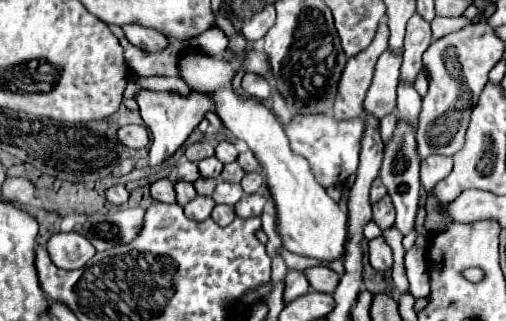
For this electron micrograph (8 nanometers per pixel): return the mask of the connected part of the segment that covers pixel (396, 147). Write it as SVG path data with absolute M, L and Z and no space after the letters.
M400 119L394 131L394 137L384 149L384 161L380 169L380 177L384 185L388 187L388 195L392 197L392 203L396 207L396 227L402 235L408 235L414 229L414 219L416 219L416 201L418 201L418 191L420 191L420 157L416 153L416 139L414 139L414 129Z

